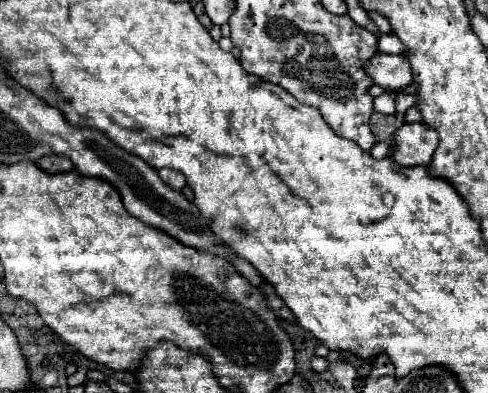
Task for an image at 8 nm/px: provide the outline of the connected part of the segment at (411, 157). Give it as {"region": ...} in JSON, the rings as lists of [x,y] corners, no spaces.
{"region":[[[403,124],[395,134],[391,146],[391,158],[401,166],[427,166],[439,144],[435,130],[425,124]]]}

